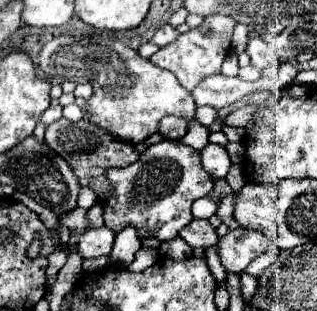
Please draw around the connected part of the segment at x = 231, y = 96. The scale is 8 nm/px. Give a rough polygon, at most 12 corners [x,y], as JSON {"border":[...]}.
{"border":[[227,75],[205,77],[193,89],[197,105],[221,109],[261,91]]}

